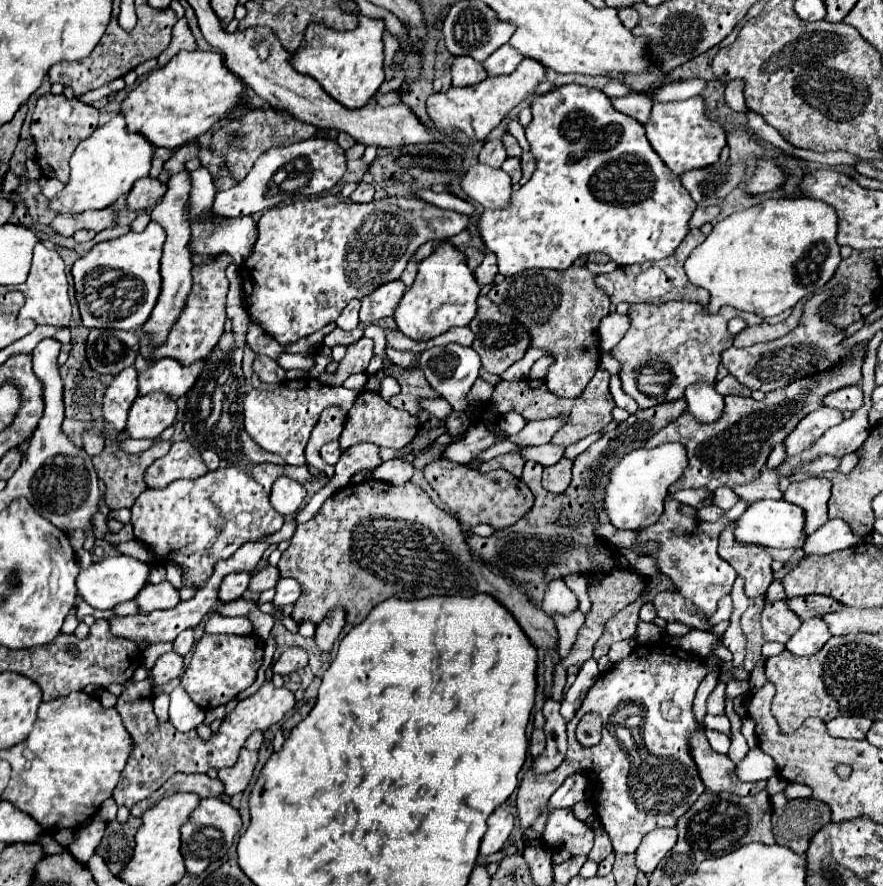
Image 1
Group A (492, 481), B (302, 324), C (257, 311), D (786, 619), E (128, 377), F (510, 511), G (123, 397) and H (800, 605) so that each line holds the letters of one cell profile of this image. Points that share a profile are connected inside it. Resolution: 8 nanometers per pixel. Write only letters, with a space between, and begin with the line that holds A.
A F
B C
D
E G
H

